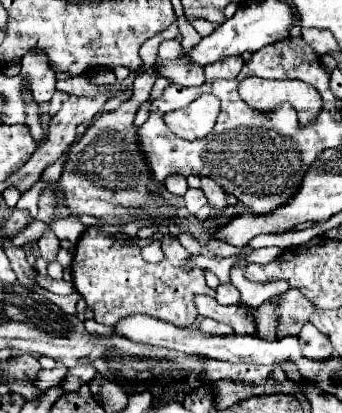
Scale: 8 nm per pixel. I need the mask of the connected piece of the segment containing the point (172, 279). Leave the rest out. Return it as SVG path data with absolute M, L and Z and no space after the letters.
M90 227L84 231L80 241L76 243L72 275L76 291L94 311L94 321L114 325L128 313L158 315L158 319L174 325L192 325L196 321L198 311L194 305L194 295L214 297L216 291L206 285L202 269L182 269L182 265L190 261L190 253L180 245L178 239L174 239L172 235L162 235L160 243L164 259L160 263L146 263L134 239L130 239L128 243L120 243L112 235L106 235L98 229Z

